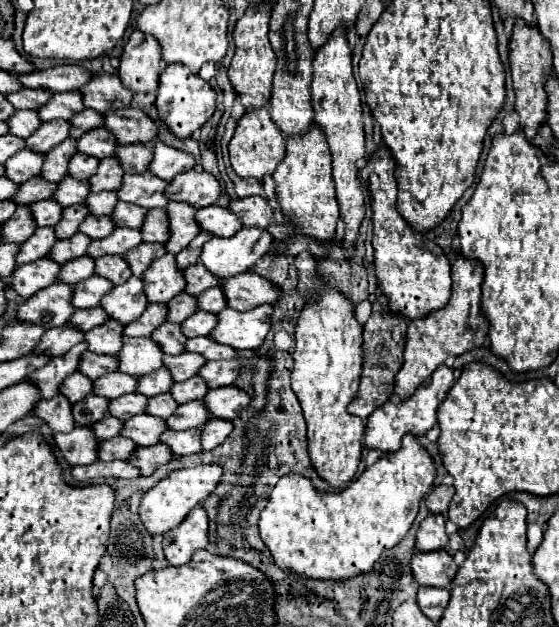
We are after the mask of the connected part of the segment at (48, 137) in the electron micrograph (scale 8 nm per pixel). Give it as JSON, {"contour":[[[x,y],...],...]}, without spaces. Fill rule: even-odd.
{"contour":[[[44,122],[30,138],[26,138],[26,148],[46,154],[54,146],[70,138],[70,130],[72,130],[70,122]]]}

